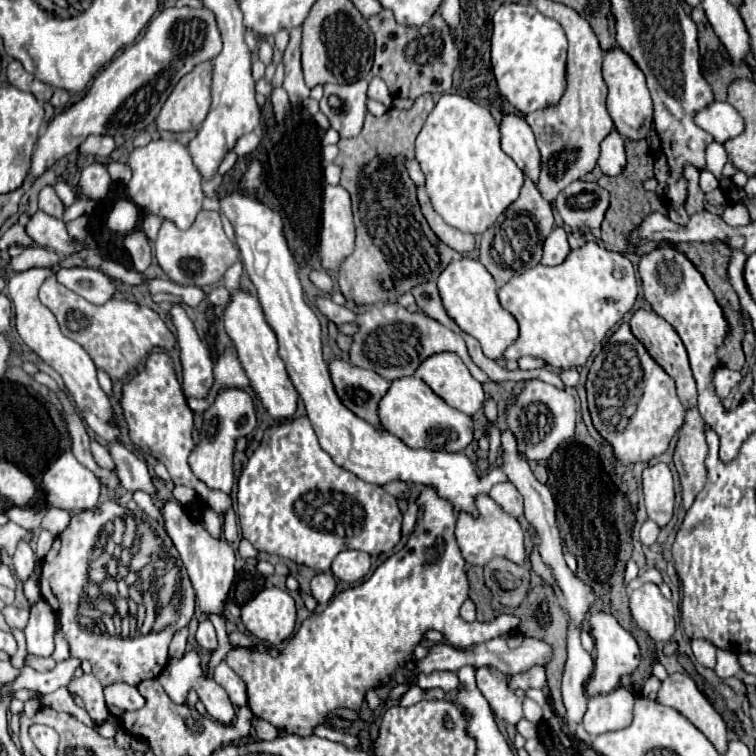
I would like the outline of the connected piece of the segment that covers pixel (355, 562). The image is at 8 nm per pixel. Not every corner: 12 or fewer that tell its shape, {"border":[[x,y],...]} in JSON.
{"border":[[342,550],[332,562],[334,576],[358,582],[370,570],[370,554]]}

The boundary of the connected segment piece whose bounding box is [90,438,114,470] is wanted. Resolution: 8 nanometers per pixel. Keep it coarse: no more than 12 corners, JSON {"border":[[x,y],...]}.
{"border":[[90,440],[92,456],[102,468],[114,470],[114,462],[102,444]]}

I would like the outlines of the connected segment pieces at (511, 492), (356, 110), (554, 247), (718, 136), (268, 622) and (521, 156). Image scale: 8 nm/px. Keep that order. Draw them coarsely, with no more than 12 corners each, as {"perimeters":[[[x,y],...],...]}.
{"perimeters":[[[512,482],[492,486],[490,498],[508,514],[524,514],[520,492]],[[368,80],[324,84],[320,112],[340,138],[360,134]],[[564,228],[544,242],[542,264],[558,266],[570,254]],[[712,102],[694,114],[700,128],[726,142],[744,130],[728,102]],[[266,588],[242,606],[242,622],[276,646],[296,628],[294,598]],[[506,114],[502,150],[536,184],[540,150],[532,128]]]}

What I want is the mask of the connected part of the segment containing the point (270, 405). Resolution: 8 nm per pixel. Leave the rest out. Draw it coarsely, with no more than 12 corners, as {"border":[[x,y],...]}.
{"border":[[232,292],[224,326],[250,386],[276,422],[296,388],[258,298]]}

